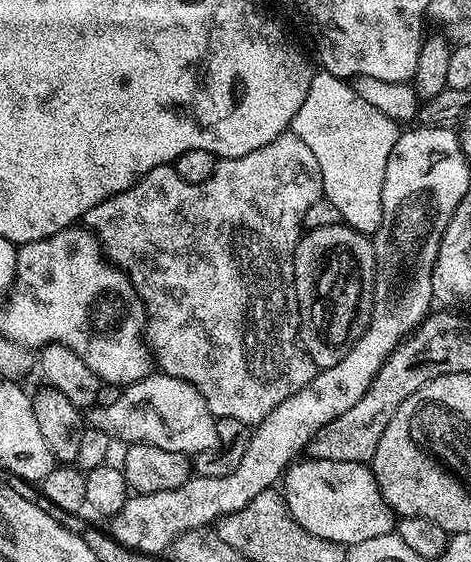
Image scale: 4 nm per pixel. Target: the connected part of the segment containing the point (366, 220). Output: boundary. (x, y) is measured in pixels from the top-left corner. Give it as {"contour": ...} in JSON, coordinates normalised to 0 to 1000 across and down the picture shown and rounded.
{"contour":[[[692,125],[662,133],[652,180],[626,205],[622,235],[665,267],[665,281],[673,281],[686,311],[686,349],[722,374],[726,397],[760,413],[794,415],[794,406],[815,397],[809,338],[817,295],[849,233],[845,219],[775,181],[730,137]]]}

